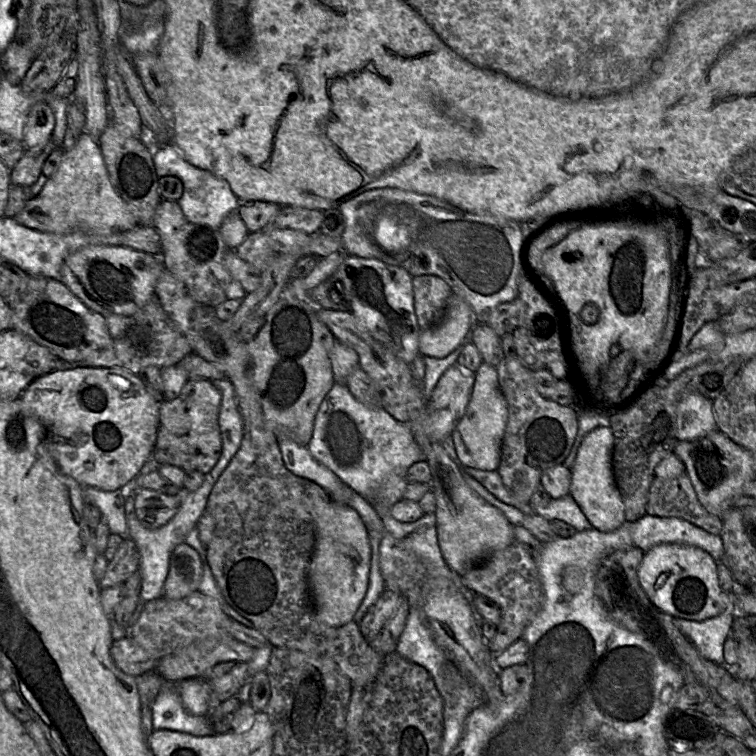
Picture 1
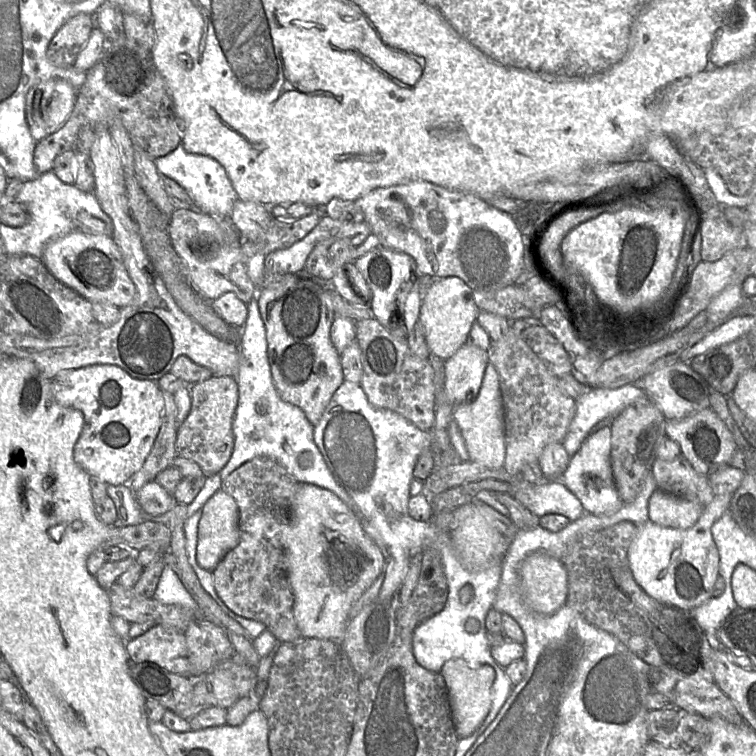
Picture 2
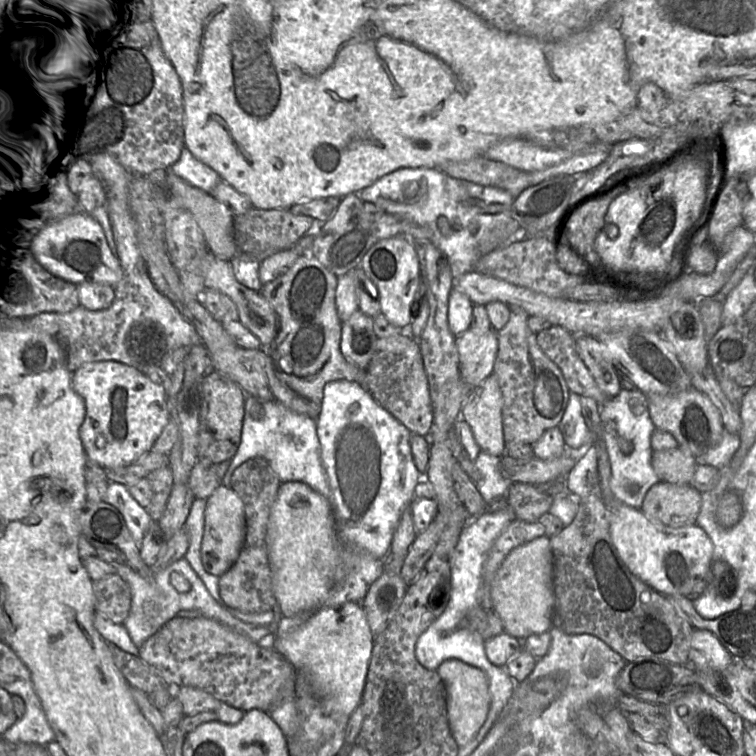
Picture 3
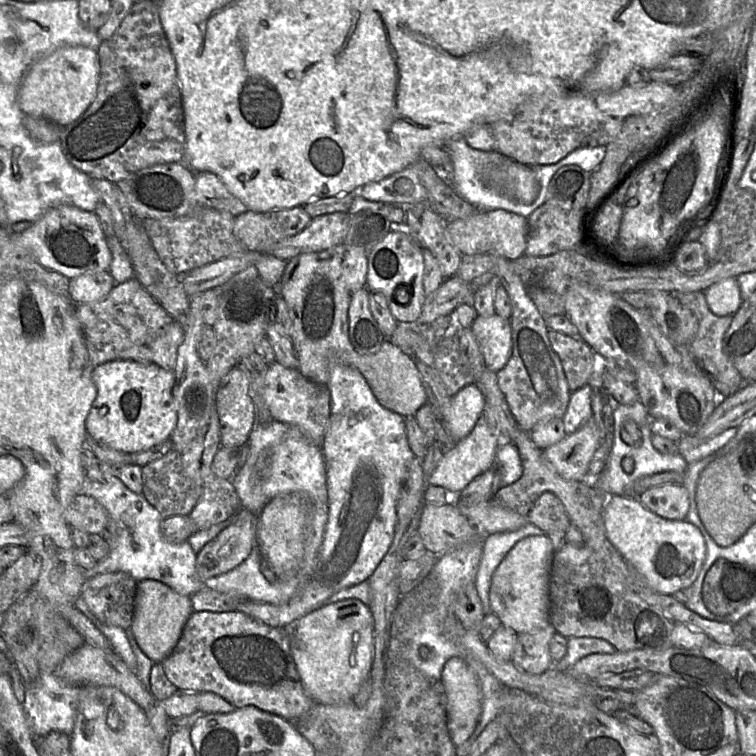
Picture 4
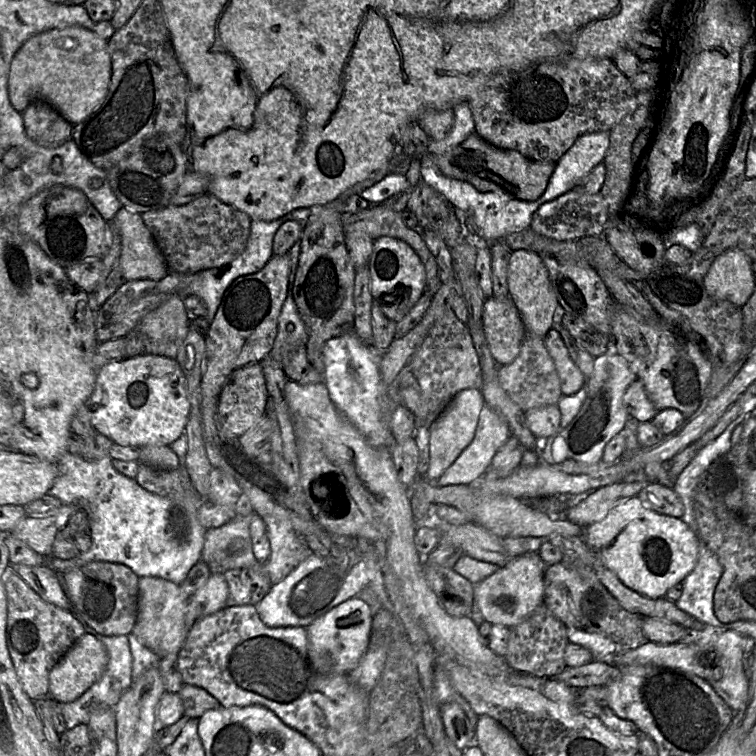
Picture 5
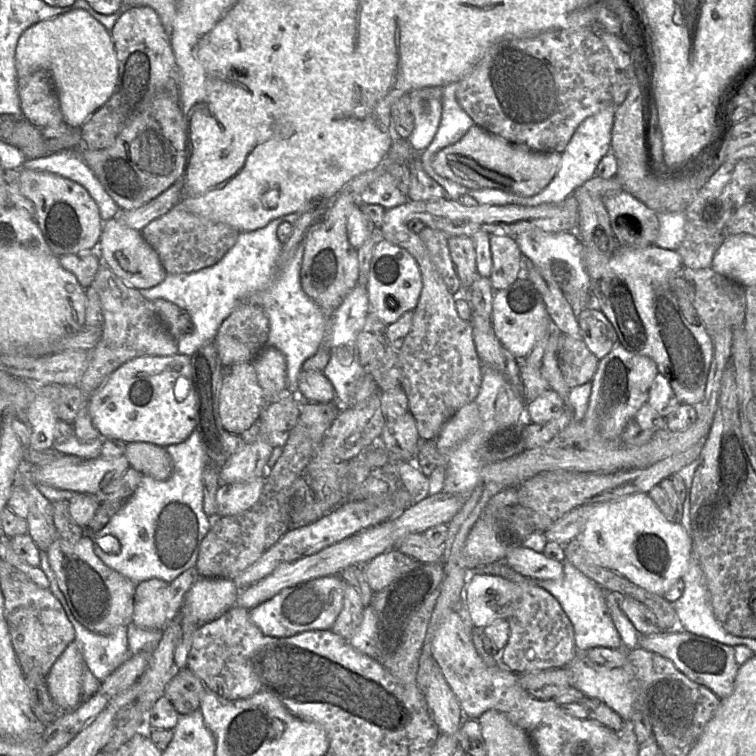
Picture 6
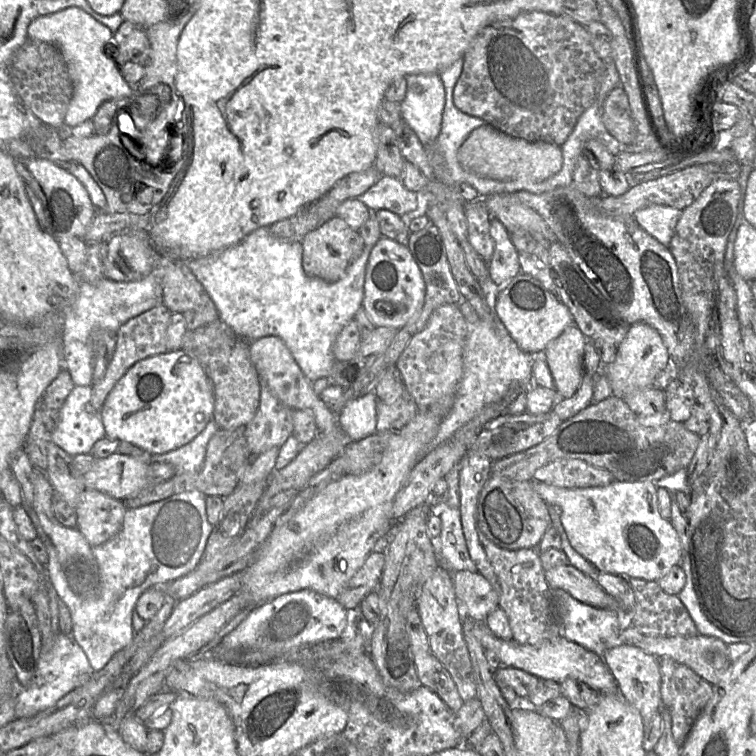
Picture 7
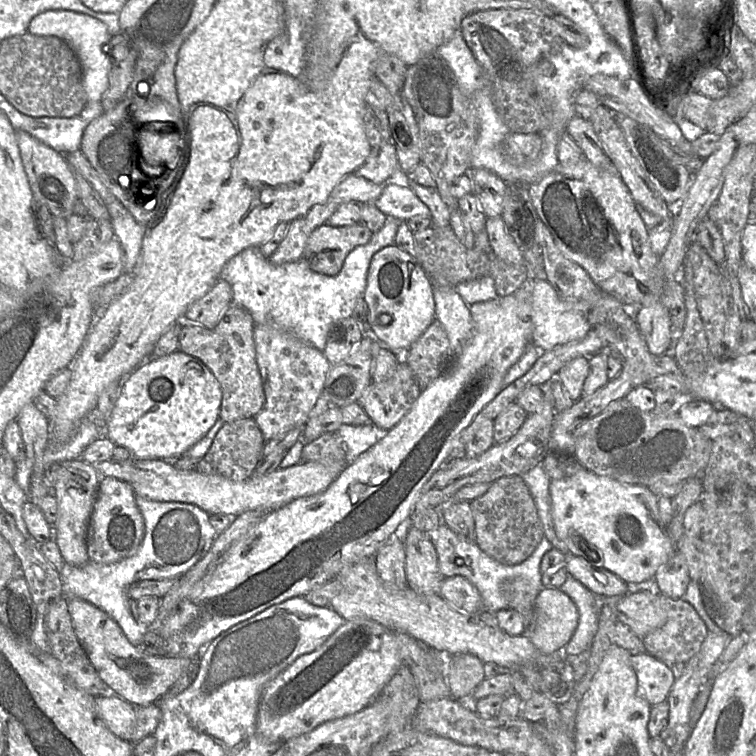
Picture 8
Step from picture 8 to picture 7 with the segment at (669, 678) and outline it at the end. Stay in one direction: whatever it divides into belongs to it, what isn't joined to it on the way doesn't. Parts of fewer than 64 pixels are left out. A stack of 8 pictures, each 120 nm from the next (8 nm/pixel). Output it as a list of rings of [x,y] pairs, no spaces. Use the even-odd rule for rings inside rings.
[[[623,644],[607,650],[602,659],[618,685],[619,694],[631,706],[638,710],[644,724],[648,722],[656,712],[661,711],[661,673],[658,659],[642,650]]]

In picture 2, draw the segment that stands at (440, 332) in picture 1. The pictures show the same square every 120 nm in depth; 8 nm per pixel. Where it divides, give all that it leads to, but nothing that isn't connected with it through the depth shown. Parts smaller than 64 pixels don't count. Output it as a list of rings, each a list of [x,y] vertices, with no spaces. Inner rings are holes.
[[[458,277],[435,278],[422,298],[419,325],[431,356],[446,361],[466,344],[472,325],[477,320],[479,309],[473,291]]]

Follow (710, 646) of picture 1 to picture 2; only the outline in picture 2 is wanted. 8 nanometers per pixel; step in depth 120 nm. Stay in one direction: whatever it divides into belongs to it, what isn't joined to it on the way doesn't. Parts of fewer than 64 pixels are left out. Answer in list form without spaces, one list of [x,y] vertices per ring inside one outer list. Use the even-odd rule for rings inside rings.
[[[727,588],[721,595],[711,597],[707,602],[692,610],[692,616],[705,633],[713,649],[723,648],[716,632],[727,616],[737,607],[732,588]]]

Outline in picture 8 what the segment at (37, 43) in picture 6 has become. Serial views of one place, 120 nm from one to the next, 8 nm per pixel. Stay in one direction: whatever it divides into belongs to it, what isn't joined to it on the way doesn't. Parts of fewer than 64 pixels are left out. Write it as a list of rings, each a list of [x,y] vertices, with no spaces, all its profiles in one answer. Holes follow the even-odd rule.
[[[51,10],[36,15],[28,26],[28,33],[36,36],[57,37],[65,41],[77,55],[82,67],[83,87],[88,103],[101,101],[109,84],[111,59],[105,53],[111,36],[106,24],[91,16],[69,11]]]

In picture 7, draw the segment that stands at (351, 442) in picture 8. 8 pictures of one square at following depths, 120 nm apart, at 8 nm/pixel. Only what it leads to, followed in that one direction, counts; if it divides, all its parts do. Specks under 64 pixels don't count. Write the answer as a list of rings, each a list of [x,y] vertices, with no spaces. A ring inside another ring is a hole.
[[[375,392],[351,398],[339,413],[339,424],[352,441],[360,441],[376,431],[377,396]]]

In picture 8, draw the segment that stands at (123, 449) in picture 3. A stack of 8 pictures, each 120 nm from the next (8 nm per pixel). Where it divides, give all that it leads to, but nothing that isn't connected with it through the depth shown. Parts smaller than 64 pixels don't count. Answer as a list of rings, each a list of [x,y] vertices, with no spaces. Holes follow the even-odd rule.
[[[180,350],[146,360],[123,381],[110,419],[106,424],[106,437],[116,446],[132,453],[132,459],[165,461],[177,460],[199,442],[215,425],[220,416],[222,392],[209,368],[198,358]]]

